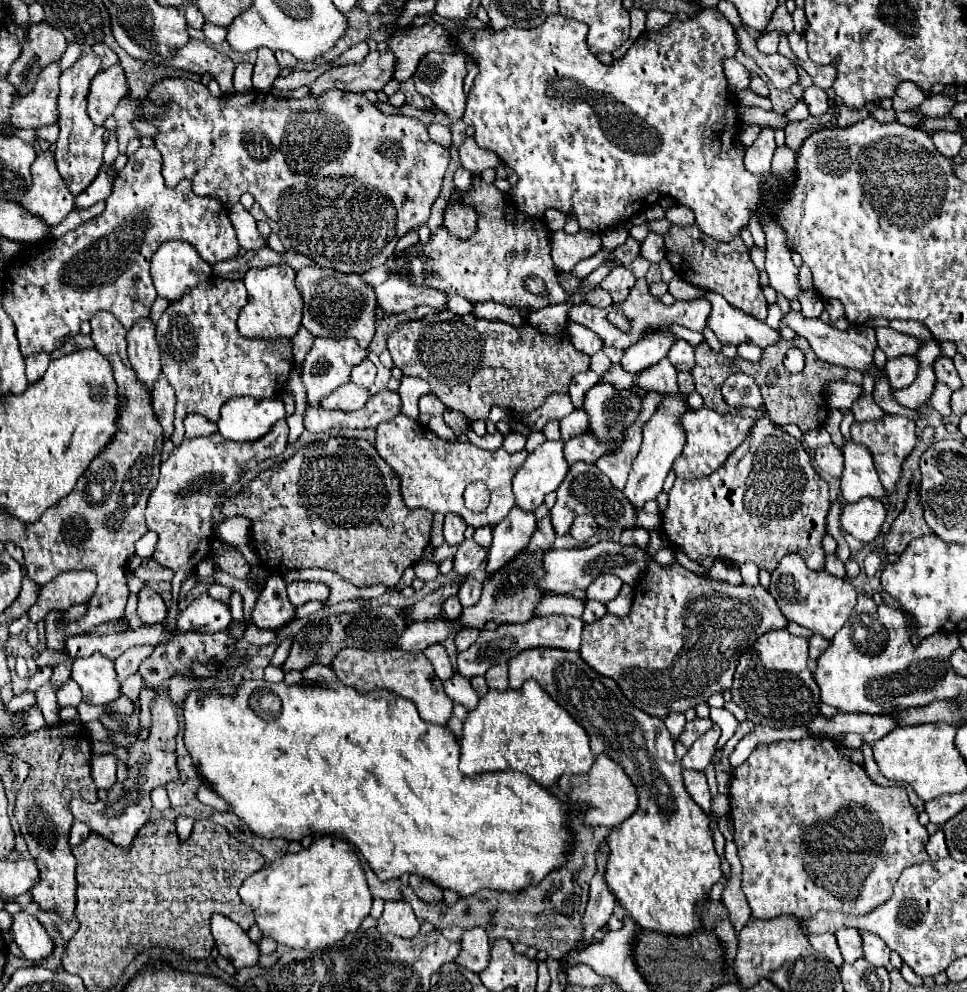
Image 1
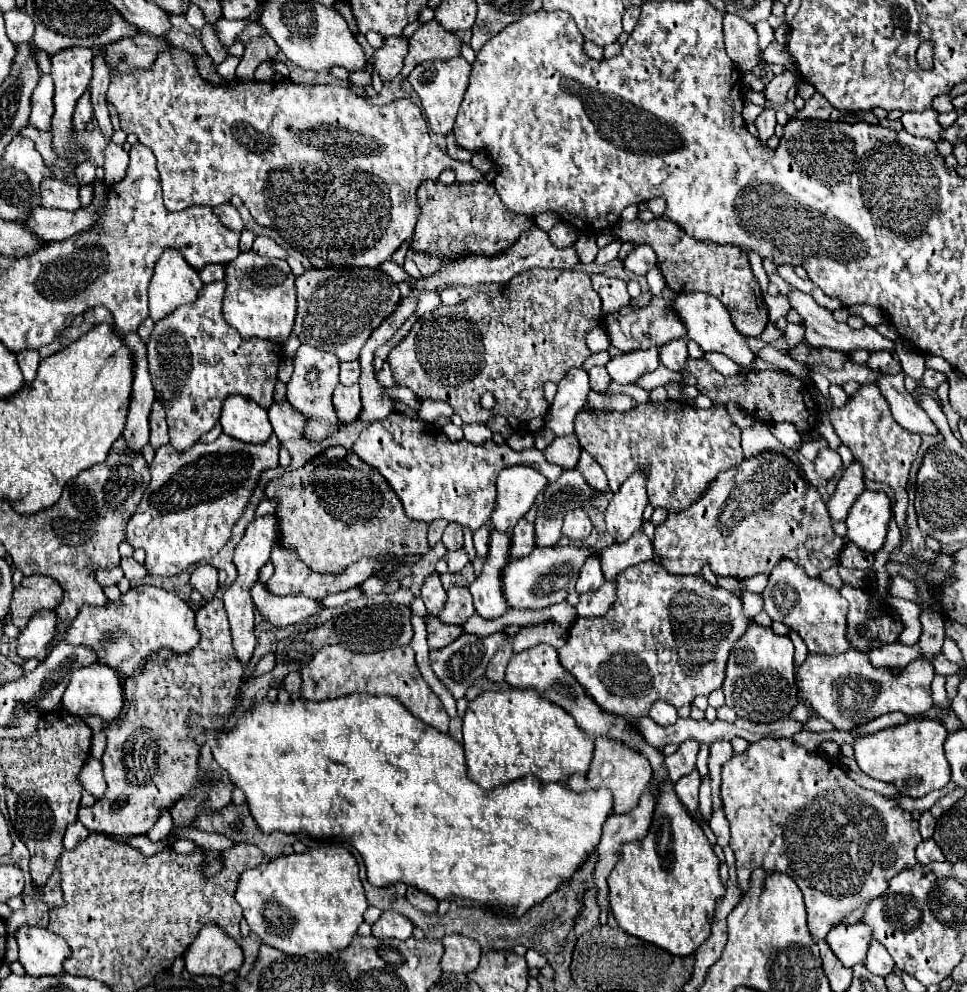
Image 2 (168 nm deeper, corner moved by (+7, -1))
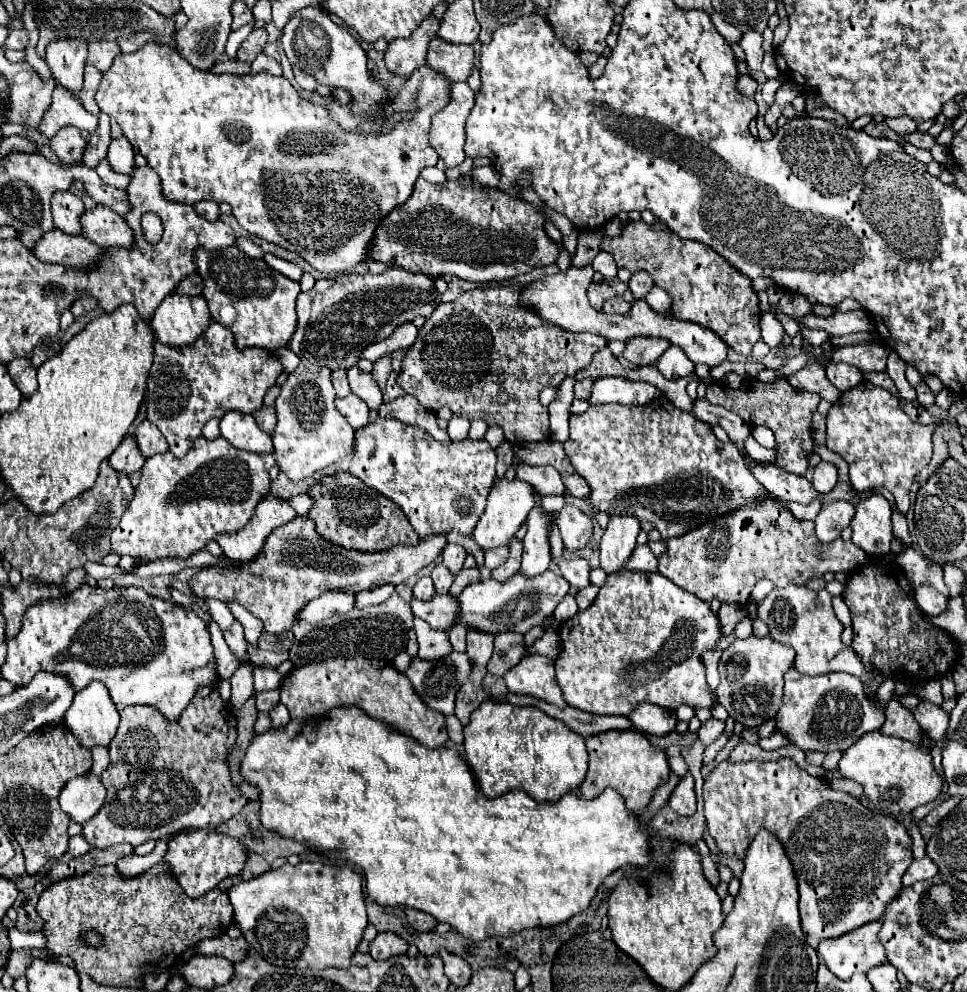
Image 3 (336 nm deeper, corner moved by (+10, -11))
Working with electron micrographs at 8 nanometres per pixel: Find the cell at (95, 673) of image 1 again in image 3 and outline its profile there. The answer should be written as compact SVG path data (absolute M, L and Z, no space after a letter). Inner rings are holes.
M92 681L74 695L74 701L64 715L64 723L82 747L108 747L116 735L120 715L106 687L100 681Z

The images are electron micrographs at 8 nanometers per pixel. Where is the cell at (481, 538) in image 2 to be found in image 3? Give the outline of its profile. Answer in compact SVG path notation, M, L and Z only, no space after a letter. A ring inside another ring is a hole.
M508 545L506 547L496 547L496 549L492 549L492 551L486 551L484 555L486 555L486 561L484 561L484 567L488 567L488 569L496 569L496 567L500 567L506 559L508 559Z

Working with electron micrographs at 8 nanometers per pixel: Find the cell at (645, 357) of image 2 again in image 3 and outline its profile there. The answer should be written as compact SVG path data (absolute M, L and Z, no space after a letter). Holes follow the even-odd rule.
M602 377L594 381L590 405L618 403L624 407L642 407L656 397L658 389L644 381L630 381L624 377Z

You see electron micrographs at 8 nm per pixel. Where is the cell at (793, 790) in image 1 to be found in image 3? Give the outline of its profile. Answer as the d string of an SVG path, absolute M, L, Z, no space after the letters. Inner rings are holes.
M778 759L778 761L772 761L772 763L766 763L766 761L746 761L746 763L732 763L732 761L722 761L714 767L714 771L706 777L704 781L704 817L706 817L706 825L708 825L708 831L710 835L714 837L718 849L728 855L728 857L738 857L738 859L744 859L744 851L746 847L750 845L752 837L756 835L758 829L766 827L768 831L772 831L780 843L784 845L792 865L794 865L794 873L796 873L796 879L798 879L798 889L800 889L800 921L802 921L802 931L806 935L806 943L810 947L818 947L818 943L822 939L830 939L830 937L840 937L864 923L870 923L870 921L876 921L880 919L880 915L884 915L884 907L890 903L890 899L894 899L900 891L900 879L904 875L904 871L908 869L908 865L912 863L912 837L908 835L906 827L900 825L896 819L890 819L890 817L884 817L884 815L878 815L878 813L872 813L870 809L866 809L856 797L844 793L844 791L834 791L834 789L828 789L826 783L822 779L816 779L812 775L808 775L804 769L800 769L792 759Z

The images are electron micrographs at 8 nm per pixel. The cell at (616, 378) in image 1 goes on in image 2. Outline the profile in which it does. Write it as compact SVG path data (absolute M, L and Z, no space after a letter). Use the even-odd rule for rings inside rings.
M593 367L589 371L589 377L591 377L591 389L597 393L605 393L611 385L611 377L605 367Z

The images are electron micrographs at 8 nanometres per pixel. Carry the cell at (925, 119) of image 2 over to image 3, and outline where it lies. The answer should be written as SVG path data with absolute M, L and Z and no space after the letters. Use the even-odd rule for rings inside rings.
M896 117L896 119L884 119L884 123L896 131L896 133L914 133L916 131L916 123L908 117Z

